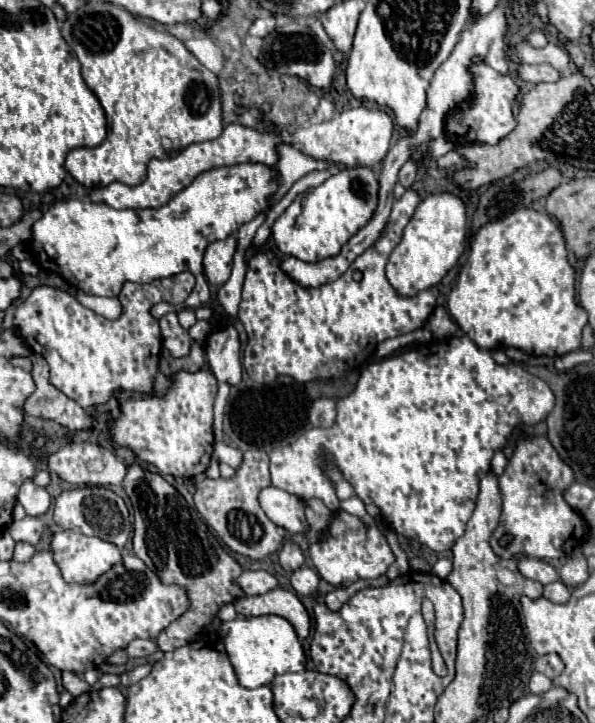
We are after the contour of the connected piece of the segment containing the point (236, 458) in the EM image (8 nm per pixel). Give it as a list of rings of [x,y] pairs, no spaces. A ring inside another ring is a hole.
[[[216,442],[216,446],[214,446],[214,458],[218,462],[230,464],[232,468],[238,468],[242,464],[242,452],[236,450],[236,448],[232,448],[232,446],[226,446],[222,442]]]

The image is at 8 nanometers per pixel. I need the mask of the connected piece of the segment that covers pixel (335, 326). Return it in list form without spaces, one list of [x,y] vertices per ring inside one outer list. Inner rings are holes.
[[[408,160],[398,174],[398,182],[406,188],[406,192],[394,202],[382,236],[374,246],[360,254],[338,280],[330,284],[320,288],[302,288],[284,276],[272,252],[258,252],[252,256],[238,310],[238,318],[248,334],[244,368],[252,380],[274,382],[280,374],[292,376],[298,382],[340,378],[350,368],[368,360],[382,340],[408,334],[424,326],[436,306],[438,288],[432,286],[416,296],[400,296],[384,274],[388,256],[400,242],[402,230],[420,202],[418,192],[412,188],[414,178],[416,164]]]

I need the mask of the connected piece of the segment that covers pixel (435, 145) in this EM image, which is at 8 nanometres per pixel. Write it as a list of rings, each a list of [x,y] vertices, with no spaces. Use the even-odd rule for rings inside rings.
[[[440,136],[440,138],[436,138],[434,142],[430,142],[430,152],[432,152],[432,156],[442,156],[442,154],[446,154],[448,150],[452,150],[452,144],[446,140],[446,136]]]

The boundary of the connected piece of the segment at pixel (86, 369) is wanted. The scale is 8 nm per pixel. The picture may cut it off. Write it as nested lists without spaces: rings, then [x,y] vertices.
[[[180,272],[176,276],[160,278],[148,284],[134,284],[126,282],[122,292],[120,292],[120,302],[122,302],[122,316],[118,320],[106,320],[100,314],[92,312],[90,308],[82,306],[74,296],[68,292],[62,292],[52,286],[38,286],[34,288],[28,298],[18,306],[14,314],[14,326],[26,346],[32,352],[38,352],[46,358],[50,366],[50,384],[56,386],[60,392],[64,392],[68,398],[76,400],[82,408],[94,406],[94,404],[106,404],[108,398],[116,390],[124,392],[142,392],[150,394],[154,390],[154,376],[158,370],[158,360],[160,360],[160,348],[162,348],[162,338],[160,338],[160,326],[158,320],[152,318],[150,308],[158,302],[170,302],[170,304],[182,304],[188,294],[194,288],[194,276],[190,272]]]

